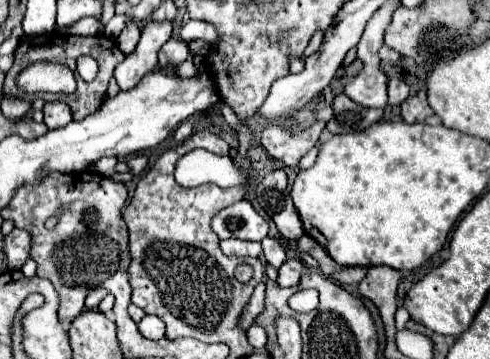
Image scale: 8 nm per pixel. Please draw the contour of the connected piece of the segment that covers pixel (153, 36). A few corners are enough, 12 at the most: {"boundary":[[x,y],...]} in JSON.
{"boundary":[[148,20],[134,52],[114,70],[122,90],[158,64],[170,22]]}

